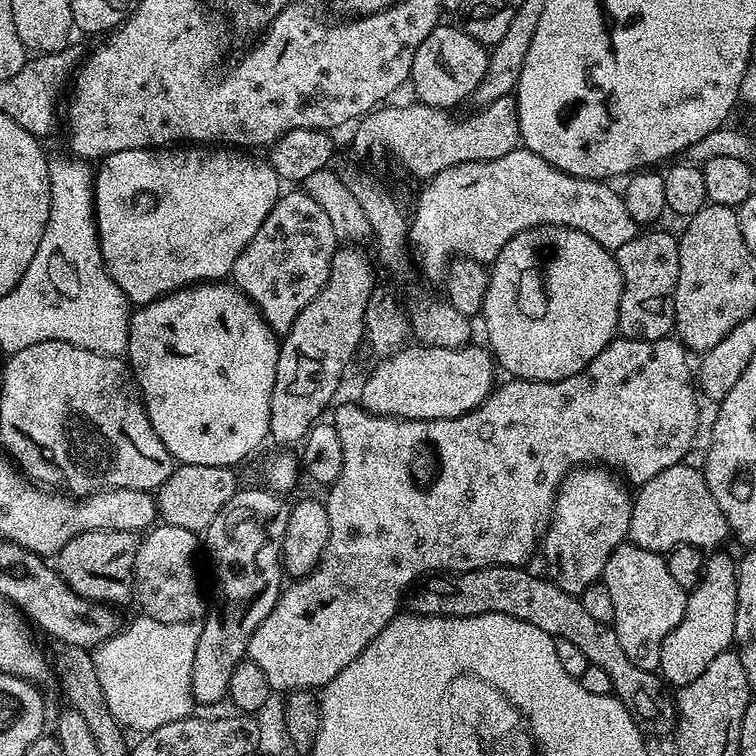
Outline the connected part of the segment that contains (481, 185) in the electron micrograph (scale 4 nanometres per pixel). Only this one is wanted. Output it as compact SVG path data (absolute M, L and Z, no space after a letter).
M517 146L510 154L502 154L502 158L494 158L490 162L452 164L421 187L424 189L416 200L416 209L410 212L408 222L411 255L418 261L418 268L430 279L439 281L453 260L463 258L491 265L510 238L542 226L582 230L582 234L590 234L598 246L609 250L621 248L638 234L638 226L626 210L623 195L617 189L615 192L610 185L602 180L587 180L566 174L523 146Z

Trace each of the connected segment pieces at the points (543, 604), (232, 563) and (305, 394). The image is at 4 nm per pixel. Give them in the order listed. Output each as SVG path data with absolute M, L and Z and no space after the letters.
M505 566L502 568L479 568L469 572L433 574L411 593L411 611L417 616L449 616L450 618L470 618L478 614L506 614L518 618L522 622L530 622L530 626L538 626L538 630L546 630L546 634L550 634L556 640L574 642L574 646L578 646L578 650L582 650L582 654L586 654L589 664L598 666L600 669L606 670L606 674L610 674L614 695L622 701L626 710L630 710L630 714L636 720L636 725L639 726L645 737L671 737L676 730L676 701L670 692L668 696L667 690L669 691L669 689L666 687L665 681L656 672L647 672L642 670L642 666L634 666L634 662L630 662L630 658L626 658L626 650L622 650L622 642L618 642L616 629L611 624L597 622L586 611L586 606L582 606L578 596L566 594L551 580L543 575L535 576L534 573L527 572L528 570L524 566L519 568Z
M244 488L237 490L222 510L214 515L213 521L202 536L202 548L208 551L208 560L212 563L212 580L216 583L216 605L207 609L203 617L201 638L194 655L193 673L191 675L193 698L197 705L216 704L228 695L230 674L234 666L248 655L250 638L258 626L274 610L282 591L282 553L284 550L284 535L288 525L290 511L289 501L260 488Z
M340 246L332 255L326 286L294 318L294 326L283 333L278 354L278 370L270 398L271 443L299 445L308 431L321 419L324 411L337 399L336 391L344 380L344 371L352 355L365 343L364 319L372 293L377 291L372 264L356 246Z

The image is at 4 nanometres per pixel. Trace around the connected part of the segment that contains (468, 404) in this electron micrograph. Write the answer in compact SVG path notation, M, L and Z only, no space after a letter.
M469 342L463 348L417 343L416 348L406 346L391 356L383 357L377 363L380 365L365 378L360 388L359 403L375 416L397 416L399 420L453 420L476 411L477 406L483 404L494 391L498 373L498 365L491 351L483 343L476 343Z

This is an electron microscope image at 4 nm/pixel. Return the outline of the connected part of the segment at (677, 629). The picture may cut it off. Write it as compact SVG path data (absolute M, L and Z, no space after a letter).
M716 550L707 557L704 574L700 583L688 592L686 614L682 614L682 622L674 626L674 630L662 642L659 671L669 685L683 686L694 682L718 654L729 651L736 639L734 622L736 621L736 570L735 559Z

